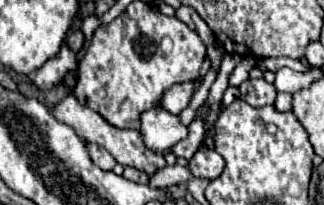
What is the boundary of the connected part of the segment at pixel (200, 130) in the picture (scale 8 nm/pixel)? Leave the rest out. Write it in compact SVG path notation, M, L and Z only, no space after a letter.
M193 120L191 124L189 124L189 136L187 138L183 138L181 142L177 142L177 146L173 146L171 150L167 150L167 152L173 152L177 158L191 158L197 150L199 150L199 146L201 146L201 142L203 142L203 134L205 134L205 128L203 128L203 122L201 120Z

